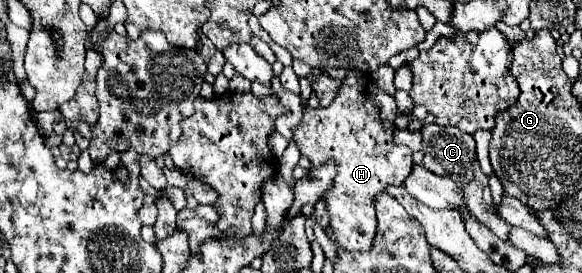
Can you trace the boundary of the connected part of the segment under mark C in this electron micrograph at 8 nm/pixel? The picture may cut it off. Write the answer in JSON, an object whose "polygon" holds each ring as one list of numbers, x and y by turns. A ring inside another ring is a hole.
{"polygon":[[435,123,425,125,423,129,423,151,425,151,425,159,423,165,441,177,451,177,459,187,463,187,463,195,465,195,465,203,471,209,471,213,483,223,487,225,499,239,507,241,507,235,511,231,511,225,507,225,503,219,499,219,493,211,493,201,491,201,491,193,489,193,489,177,481,171,479,161,477,161,477,153,475,153,475,139,473,135,467,135,455,127,439,127]]}

